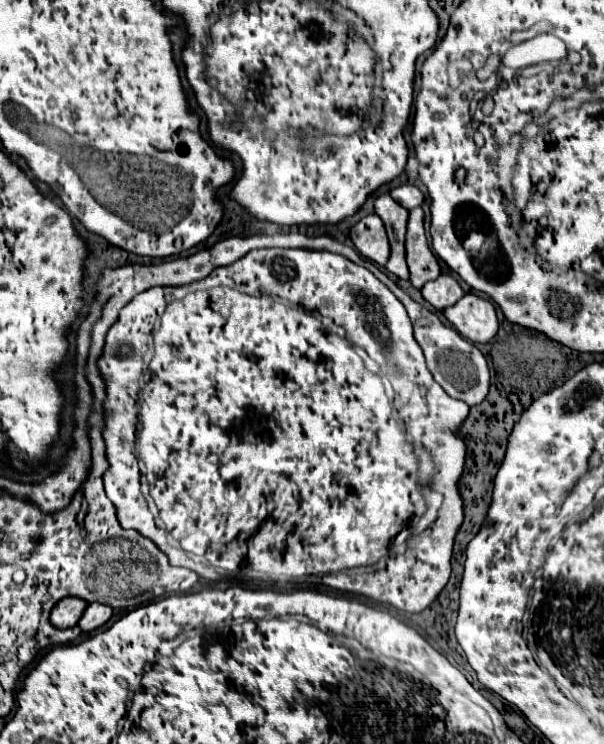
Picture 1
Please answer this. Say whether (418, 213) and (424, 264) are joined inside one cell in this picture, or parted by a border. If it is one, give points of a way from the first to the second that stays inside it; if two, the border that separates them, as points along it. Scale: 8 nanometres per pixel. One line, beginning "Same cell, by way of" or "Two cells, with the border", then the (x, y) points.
Same cell, by way of (411, 240)

